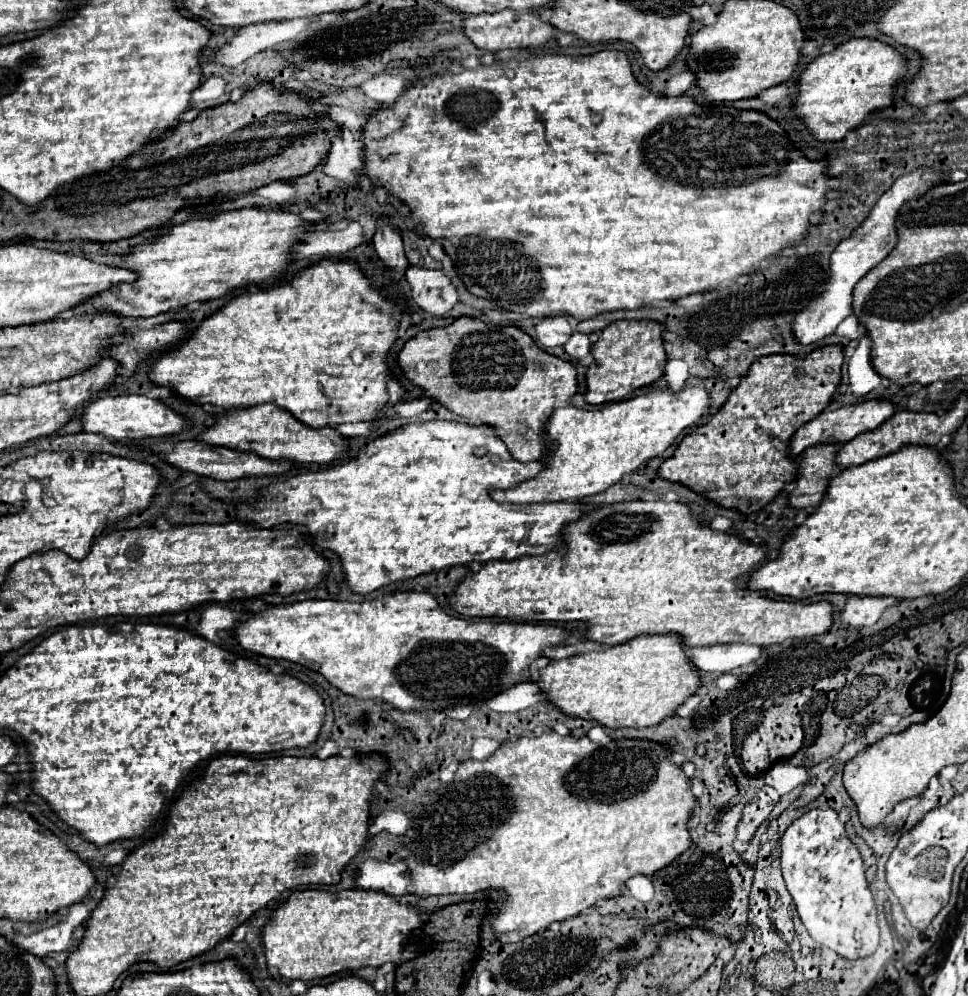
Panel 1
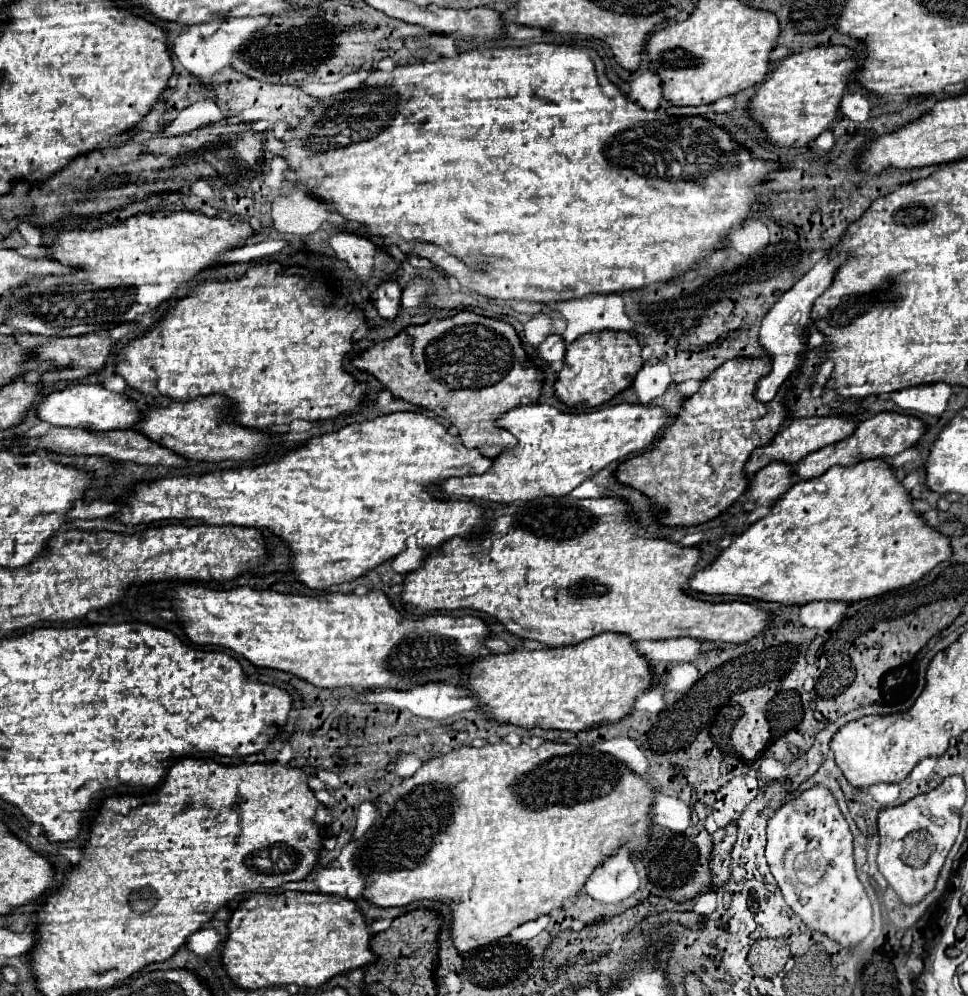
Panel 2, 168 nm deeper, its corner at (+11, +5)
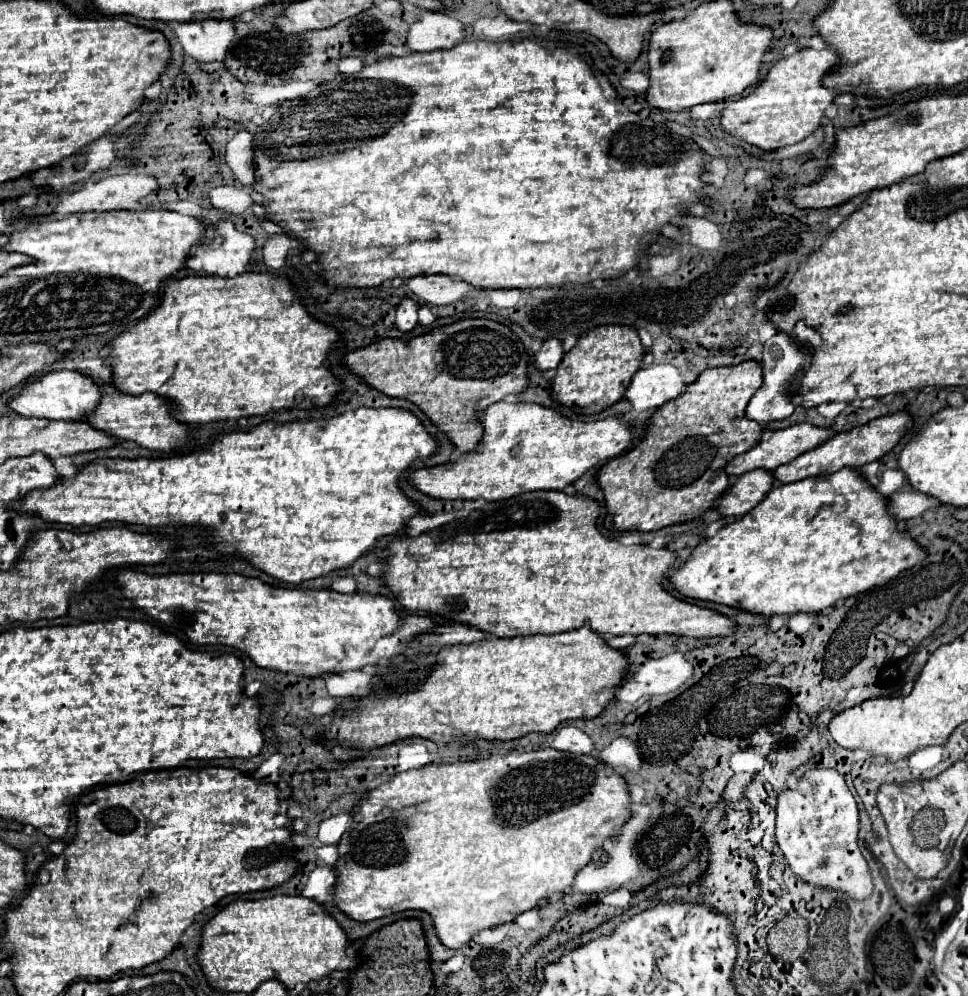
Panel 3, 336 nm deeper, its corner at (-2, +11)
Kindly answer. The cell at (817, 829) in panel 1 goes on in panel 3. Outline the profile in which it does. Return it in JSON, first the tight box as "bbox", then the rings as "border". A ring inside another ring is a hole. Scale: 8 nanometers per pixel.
{"bbox":[776,769,874,901],"border":[[[810,769],[798,781],[796,791],[778,795],[776,839],[794,875],[808,885],[844,893],[854,901],[866,901],[874,885],[868,863],[858,849],[858,831],[856,801],[836,769]]]}

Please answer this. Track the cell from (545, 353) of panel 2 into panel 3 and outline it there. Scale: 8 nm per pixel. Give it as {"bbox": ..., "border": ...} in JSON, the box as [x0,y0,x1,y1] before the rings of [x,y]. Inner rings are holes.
{"bbox":[534,339,564,371],"border":[[[546,339],[542,349],[536,353],[534,357],[534,365],[540,369],[540,371],[548,371],[548,369],[554,369],[560,365],[560,359],[564,357],[564,347],[562,347],[562,341],[558,339]]]}

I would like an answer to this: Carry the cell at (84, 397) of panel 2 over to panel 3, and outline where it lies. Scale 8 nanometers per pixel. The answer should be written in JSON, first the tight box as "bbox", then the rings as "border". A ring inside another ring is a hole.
{"bbox":[12,371,104,421],"border":[[[50,371],[34,383],[26,385],[20,395],[14,397],[12,409],[22,417],[46,417],[46,419],[62,419],[62,421],[78,421],[86,419],[102,399],[104,391],[98,383],[78,371]]]}

